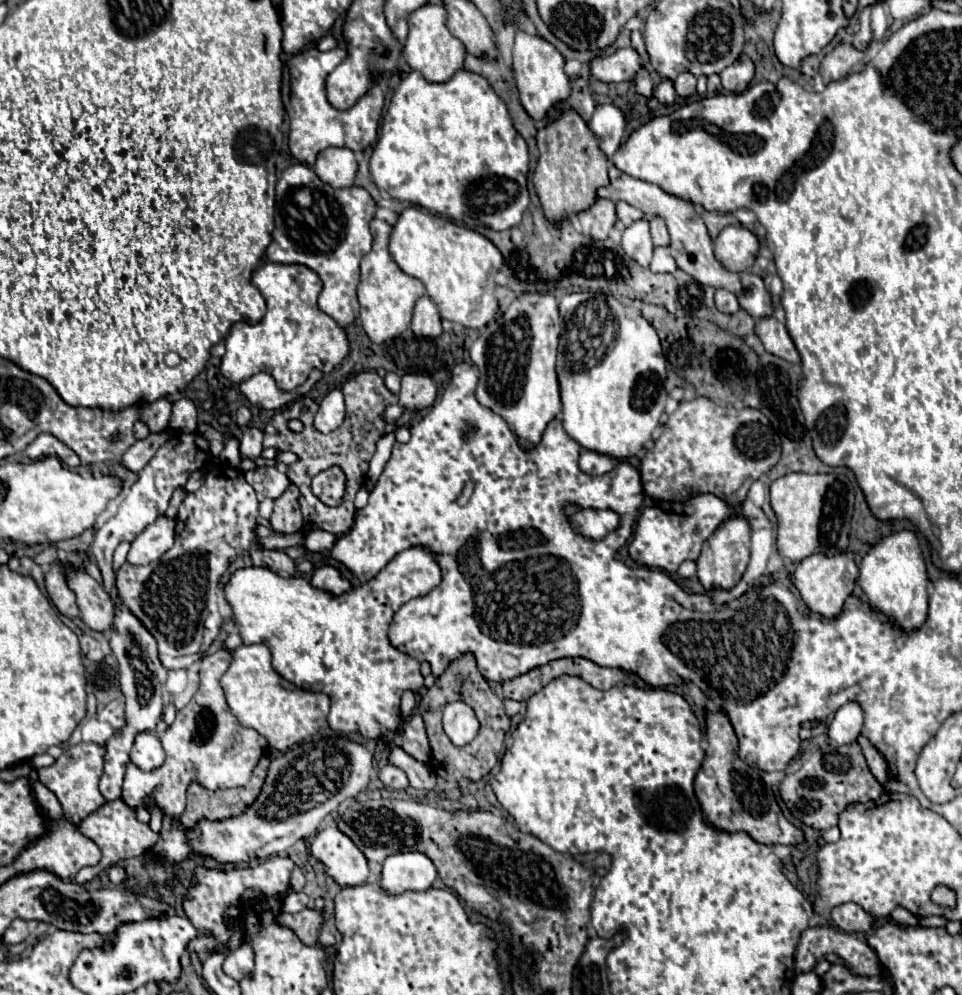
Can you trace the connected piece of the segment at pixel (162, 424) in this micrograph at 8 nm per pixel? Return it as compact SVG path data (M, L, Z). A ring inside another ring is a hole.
M158 399L140 407L140 421L144 421L150 433L160 433L168 429L168 419L172 413L172 403L168 399Z

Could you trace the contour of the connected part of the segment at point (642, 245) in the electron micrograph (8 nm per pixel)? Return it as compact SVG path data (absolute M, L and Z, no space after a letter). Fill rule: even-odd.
M640 219L640 221L632 223L632 227L626 227L626 231L622 235L622 249L638 265L650 267L650 261L652 261L652 239L650 239L650 229L648 229L648 221L646 219Z

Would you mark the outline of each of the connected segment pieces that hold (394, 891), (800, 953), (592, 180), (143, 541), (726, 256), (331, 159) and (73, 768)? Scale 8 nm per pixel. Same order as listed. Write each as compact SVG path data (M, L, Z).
M418 851L390 855L380 873L380 889L386 895L400 895L404 891L426 891L436 879L434 863Z
M820 925L808 927L808 929L802 933L802 937L800 937L800 943L798 943L798 949L796 949L796 955L794 955L794 959L796 959L796 973L808 973L808 971L812 971L814 965L816 965L822 957L826 957L828 953L840 955L842 961L844 961L854 973L858 973L858 975L872 975L872 977L882 975L882 965L880 965L876 953L870 949L870 945L868 945L866 941L860 941L856 935L844 933L844 931L836 929L836 927L820 927Z
M576 111L562 113L560 119L540 129L536 135L540 159L532 177L536 195L540 199L542 211L550 223L560 223L586 209L590 209L598 199L598 189L610 183L608 179L608 159L600 151L592 131L582 121Z
M160 517L148 525L132 543L126 561L132 565L148 565L164 555L174 543L174 519Z
M726 227L714 241L714 255L724 269L740 273L752 267L758 253L758 239L744 227Z
M328 147L318 153L314 171L332 187L352 187L356 175L356 157L350 149Z
M78 743L74 747L68 747L64 751L64 755L60 755L56 759L54 765L38 769L40 781L56 793L62 809L66 811L66 819L74 825L78 825L86 815L90 815L92 811L96 811L98 807L102 807L106 801L98 791L98 779L100 779L100 771L102 771L102 763L104 763L104 747L102 745L94 745L94 743Z

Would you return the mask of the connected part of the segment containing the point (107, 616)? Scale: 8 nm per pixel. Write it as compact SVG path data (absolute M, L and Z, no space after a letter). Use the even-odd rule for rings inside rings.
M66 565L66 579L70 589L76 593L80 619L86 627L98 633L110 633L114 627L114 603L108 591L88 573L76 571L70 565Z

